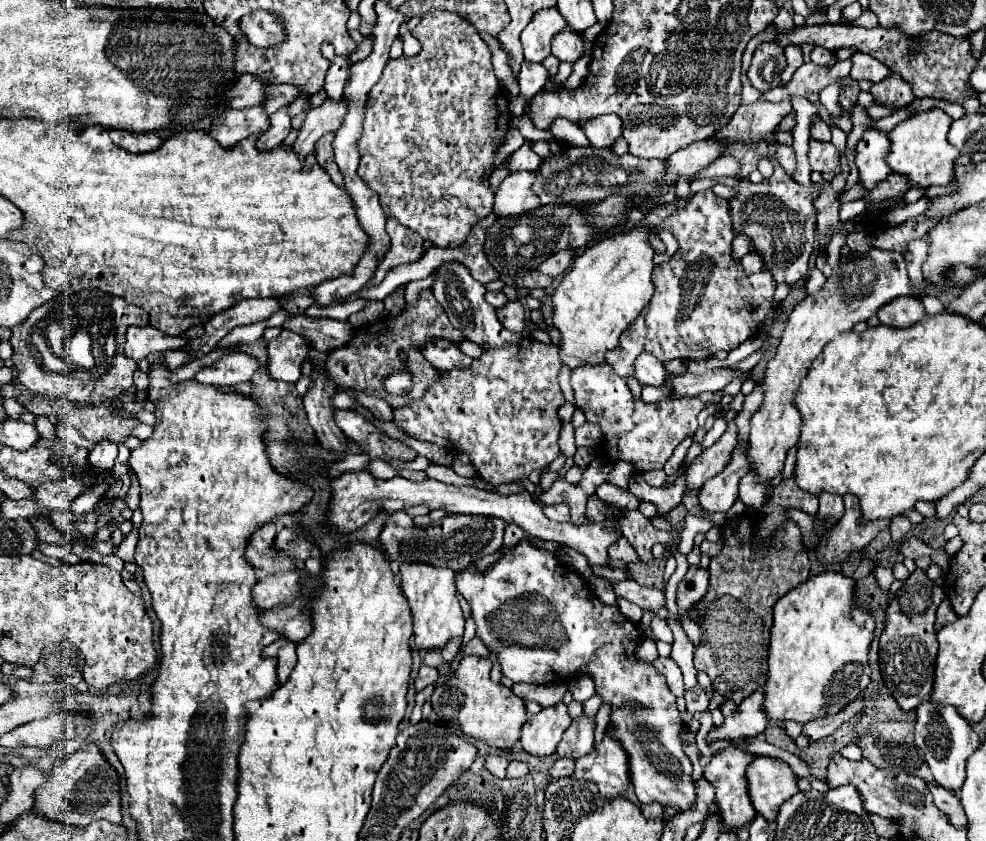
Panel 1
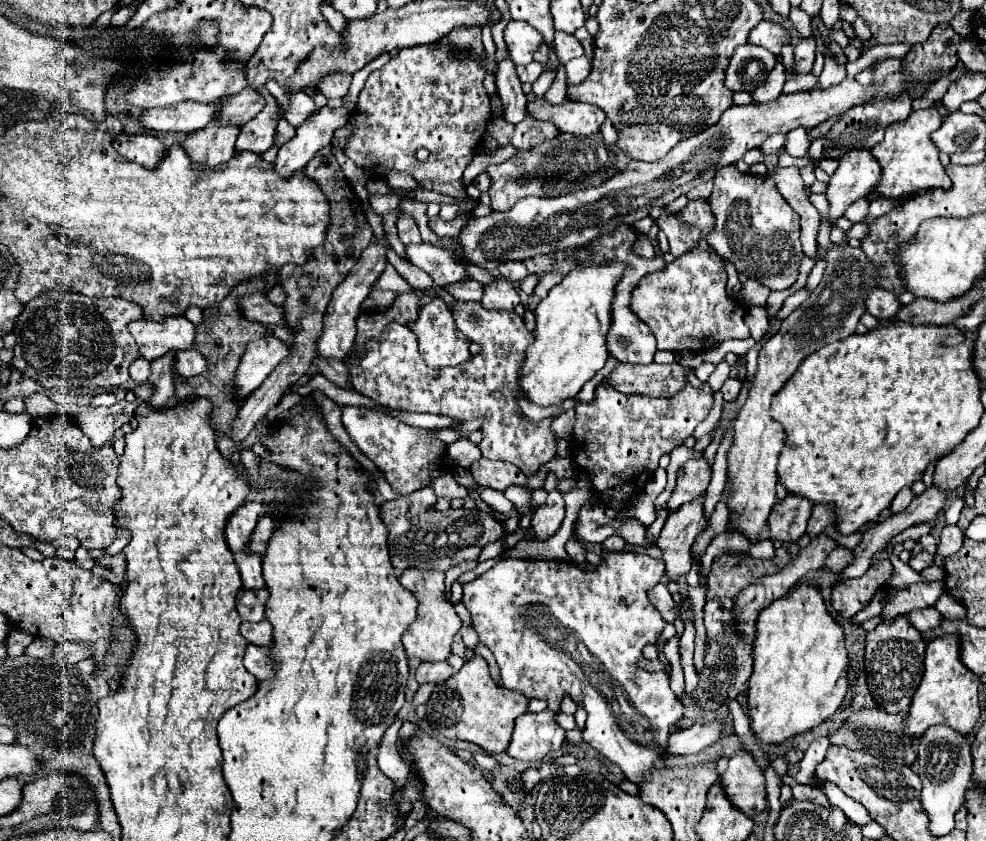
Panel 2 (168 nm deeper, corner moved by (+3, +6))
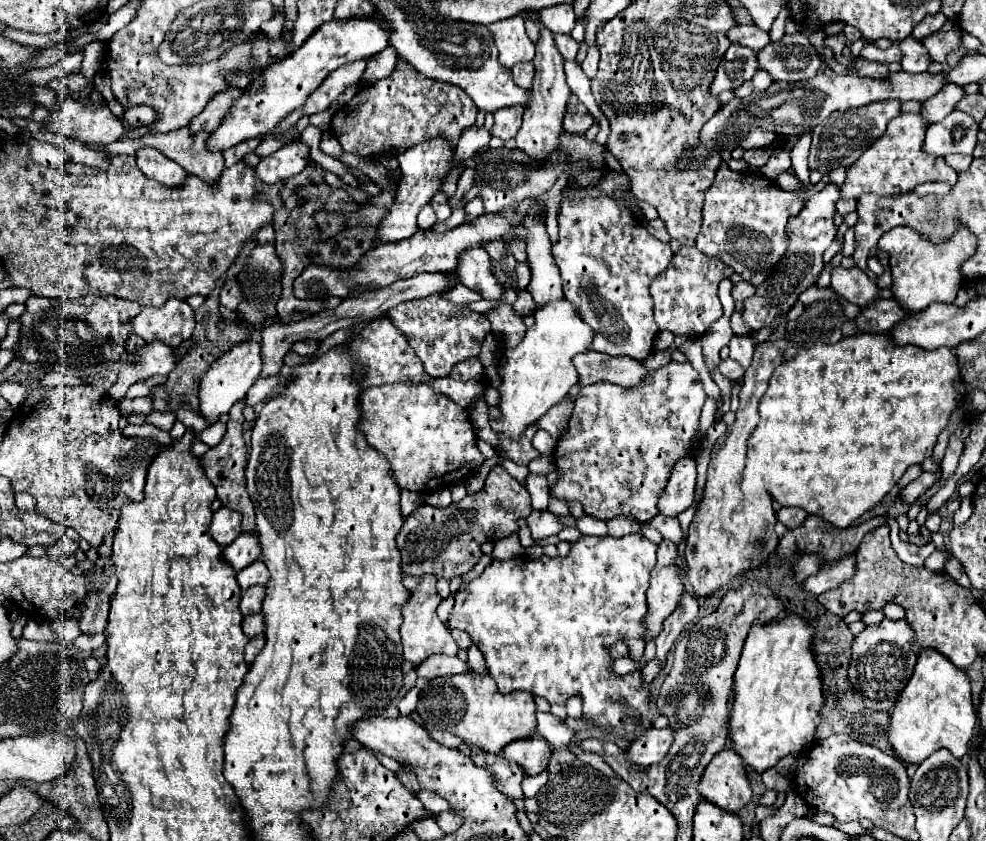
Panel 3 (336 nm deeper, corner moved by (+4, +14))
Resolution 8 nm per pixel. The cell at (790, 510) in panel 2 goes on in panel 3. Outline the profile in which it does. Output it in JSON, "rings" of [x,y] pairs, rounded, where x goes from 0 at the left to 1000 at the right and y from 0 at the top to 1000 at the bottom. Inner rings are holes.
{"rings":[[[793,603],[789,610],[789,617],[799,627],[799,629],[807,629],[815,622],[815,617],[819,615],[819,610],[811,603]]]}

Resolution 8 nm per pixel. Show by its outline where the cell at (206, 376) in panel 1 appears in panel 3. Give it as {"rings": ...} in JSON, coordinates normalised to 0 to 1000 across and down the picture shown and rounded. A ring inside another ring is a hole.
{"rings":[[[156,405],[146,410],[144,415],[138,417],[138,427],[134,427],[134,436],[126,436],[120,444],[118,455],[112,463],[112,470],[122,477],[128,472],[128,465],[140,455],[140,453],[150,453],[156,446],[170,446],[174,439],[178,439],[178,427],[176,427],[176,415]]]}

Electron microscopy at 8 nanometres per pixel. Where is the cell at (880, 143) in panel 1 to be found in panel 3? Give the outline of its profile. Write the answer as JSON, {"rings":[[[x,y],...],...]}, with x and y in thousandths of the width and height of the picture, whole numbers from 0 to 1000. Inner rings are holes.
{"rings":[[[840,218],[834,227],[828,227],[815,241],[815,249],[807,258],[799,260],[797,279],[799,279],[801,289],[799,289],[795,306],[787,313],[787,325],[781,325],[781,329],[773,339],[767,341],[767,348],[755,358],[753,379],[763,394],[783,389],[785,379],[789,375],[797,375],[805,365],[805,360],[809,358],[809,351],[813,346],[828,339],[830,327],[836,320],[834,303],[848,282],[848,270],[844,265],[844,256],[848,253],[846,241],[850,239],[850,234],[852,234],[852,225],[846,218]]]}

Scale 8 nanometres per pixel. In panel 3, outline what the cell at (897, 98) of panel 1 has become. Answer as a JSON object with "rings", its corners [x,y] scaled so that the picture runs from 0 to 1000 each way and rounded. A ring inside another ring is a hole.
{"rings":[[[888,120],[884,125],[874,125],[868,130],[860,130],[858,134],[844,134],[840,141],[836,141],[824,161],[824,175],[819,184],[819,199],[822,203],[832,203],[834,208],[842,206],[848,199],[860,201],[874,182],[888,168],[903,141],[913,137],[913,120]]]}

